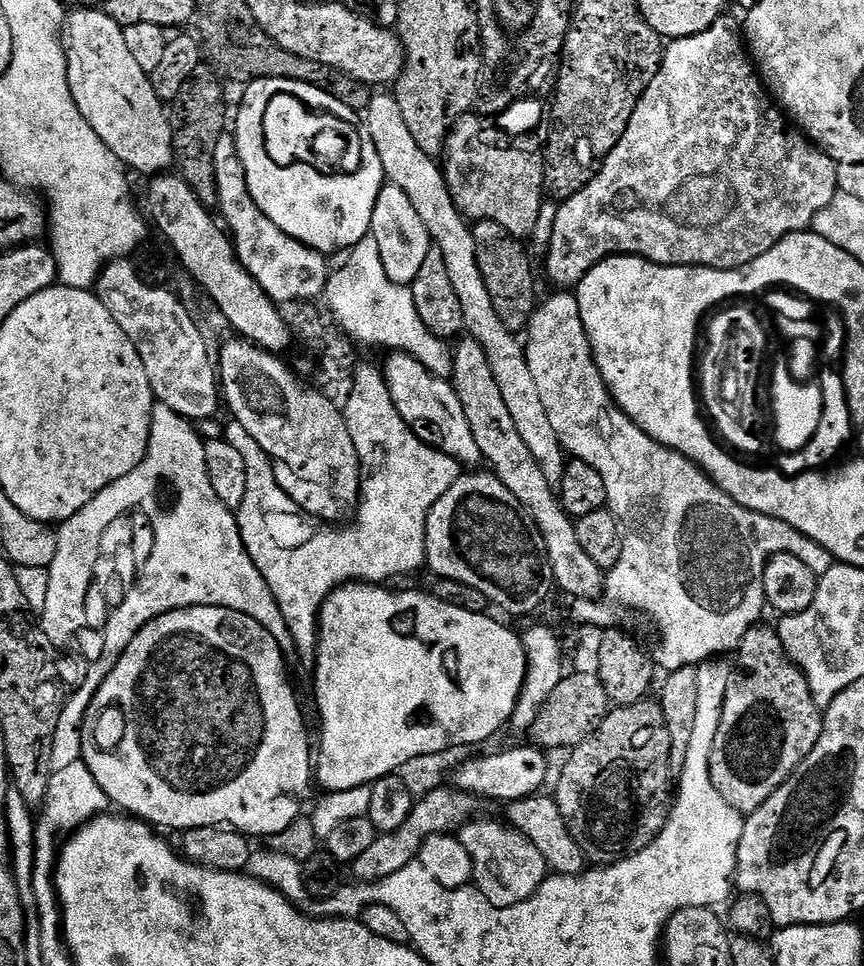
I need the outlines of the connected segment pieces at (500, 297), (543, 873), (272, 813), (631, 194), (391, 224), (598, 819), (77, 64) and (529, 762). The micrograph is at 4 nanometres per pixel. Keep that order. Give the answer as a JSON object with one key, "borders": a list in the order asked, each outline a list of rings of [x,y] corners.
{"borders":[[[[478,220],[474,224],[476,237],[476,257],[478,270],[490,294],[490,302],[494,302],[494,314],[504,323],[505,328],[513,334],[520,334],[528,327],[528,320],[538,304],[536,284],[532,281],[532,264],[524,253],[519,239],[500,231],[496,222]]],[[[480,819],[469,820],[458,832],[458,839],[462,846],[466,846],[466,854],[472,859],[472,880],[476,891],[488,899],[495,908],[509,908],[518,902],[526,902],[526,898],[533,896],[540,883],[549,875],[550,869],[546,858],[538,854],[538,846],[530,843],[520,833],[519,828],[514,828],[507,822],[499,824],[496,820]]],[[[218,606],[179,608],[150,621],[126,646],[119,662],[112,668],[111,674],[102,681],[99,690],[92,696],[88,709],[98,712],[98,718],[90,718],[90,720],[106,728],[116,728],[116,756],[98,758],[90,774],[94,774],[98,786],[106,790],[109,801],[115,807],[116,804],[120,807],[117,809],[161,829],[187,830],[227,826],[252,838],[255,838],[254,836],[269,838],[286,830],[295,819],[302,816],[300,799],[307,794],[308,787],[313,787],[314,748],[313,745],[312,748],[308,745],[308,728],[304,725],[304,712],[300,709],[299,702],[295,700],[291,688],[288,686],[283,688],[282,700],[275,700],[271,696],[272,684],[282,684],[286,680],[284,660],[286,656],[281,652],[279,642],[265,628],[258,626],[254,618],[246,618],[246,614],[238,614],[229,608]]],[[[728,18],[714,21],[700,34],[690,38],[673,40],[663,53],[660,70],[641,94],[628,128],[622,134],[611,153],[604,157],[592,180],[580,192],[563,201],[554,212],[552,230],[546,241],[548,247],[548,276],[556,286],[575,286],[600,260],[608,256],[642,256],[645,260],[666,266],[690,266],[691,268],[743,268],[758,258],[773,242],[792,232],[805,231],[812,219],[838,194],[834,161],[824,155],[803,132],[786,119],[785,113],[774,103],[756,71],[756,65],[748,54],[741,33]]],[[[391,182],[385,183],[380,189],[380,196],[372,210],[371,239],[378,246],[378,254],[382,258],[382,266],[390,278],[390,282],[411,285],[412,280],[426,262],[426,254],[430,250],[430,237],[426,226],[422,226],[422,218],[410,206],[410,198],[402,194],[402,190]]],[[[645,698],[638,704],[625,704],[616,706],[609,711],[608,715],[601,720],[596,731],[588,736],[581,744],[571,749],[568,761],[564,764],[564,769],[560,772],[560,781],[556,784],[556,792],[554,791],[554,799],[560,808],[562,818],[566,822],[566,826],[570,830],[570,834],[574,838],[574,842],[578,842],[578,846],[582,850],[585,861],[592,866],[607,866],[616,863],[617,860],[624,859],[626,853],[631,854],[640,852],[646,846],[650,846],[650,842],[654,842],[654,838],[658,838],[658,834],[663,830],[664,824],[668,821],[670,811],[670,792],[668,796],[668,770],[670,770],[671,756],[671,738],[670,732],[663,720],[663,711],[659,703],[655,699]]],[[[77,7],[76,12],[69,11],[62,25],[62,43],[64,45],[64,57],[68,67],[68,85],[70,94],[86,122],[106,142],[106,146],[119,158],[125,169],[136,172],[148,172],[147,174],[164,174],[173,167],[172,140],[174,144],[174,132],[172,136],[172,124],[168,121],[168,112],[165,101],[156,95],[155,83],[150,79],[149,73],[134,62],[130,50],[126,50],[124,28],[114,18],[107,16],[105,12],[99,12],[96,8]]],[[[539,747],[508,748],[505,752],[492,752],[489,756],[473,755],[462,762],[451,773],[450,780],[461,792],[488,800],[511,802],[527,796],[535,796],[541,791],[544,779],[548,776],[548,764],[544,761],[545,753]]]]}

